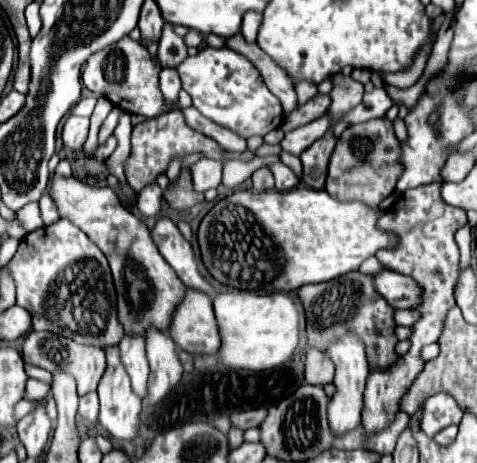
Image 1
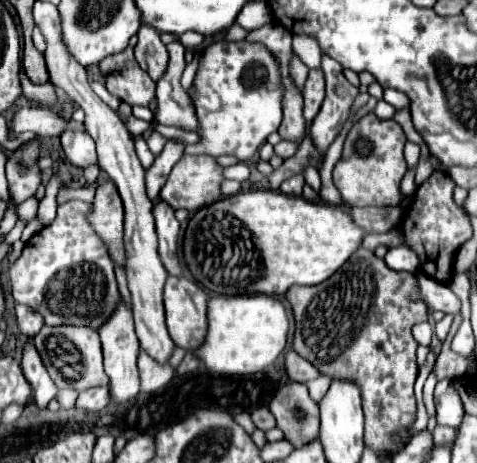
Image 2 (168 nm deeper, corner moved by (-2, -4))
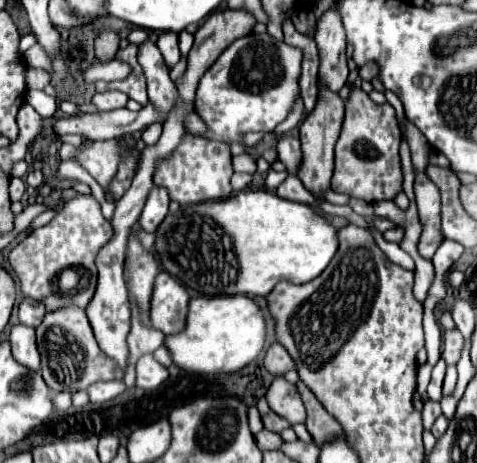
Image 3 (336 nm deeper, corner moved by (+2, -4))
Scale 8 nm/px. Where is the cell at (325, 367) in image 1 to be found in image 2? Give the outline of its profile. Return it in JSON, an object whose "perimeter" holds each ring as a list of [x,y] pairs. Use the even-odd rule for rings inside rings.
{"perimeter":[[[293,349],[285,357],[285,369],[289,379],[297,383],[307,383],[311,379],[321,377],[321,371],[315,365],[311,365],[307,359],[303,359],[299,353],[295,353]]]}

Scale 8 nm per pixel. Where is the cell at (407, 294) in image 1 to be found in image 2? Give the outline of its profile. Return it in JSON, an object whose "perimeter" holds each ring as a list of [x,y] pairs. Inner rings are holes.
{"perimeter":[[[417,273],[417,297],[431,311],[443,311],[443,313],[457,315],[461,309],[461,301],[447,285],[441,285],[435,279],[429,279],[427,275],[421,275],[421,273]]]}

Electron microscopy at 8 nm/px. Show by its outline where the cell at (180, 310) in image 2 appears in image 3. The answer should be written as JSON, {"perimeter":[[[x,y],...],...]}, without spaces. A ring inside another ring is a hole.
{"perimeter":[[[159,271],[153,283],[149,321],[161,333],[179,333],[185,327],[189,295],[167,271]]]}

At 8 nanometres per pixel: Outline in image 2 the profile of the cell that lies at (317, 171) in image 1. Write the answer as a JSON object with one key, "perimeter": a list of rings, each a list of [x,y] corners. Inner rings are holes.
{"perimeter":[[[323,57],[321,69],[325,73],[327,95],[325,95],[319,115],[311,123],[309,137],[313,139],[315,149],[321,155],[325,155],[329,145],[339,137],[345,121],[349,119],[351,107],[353,107],[355,97],[359,95],[359,89],[345,79],[343,69],[337,61]]]}

